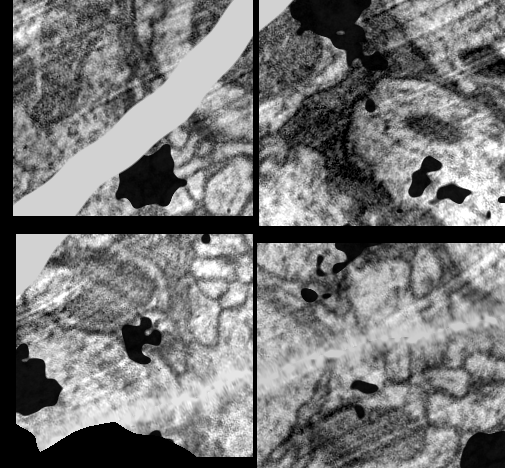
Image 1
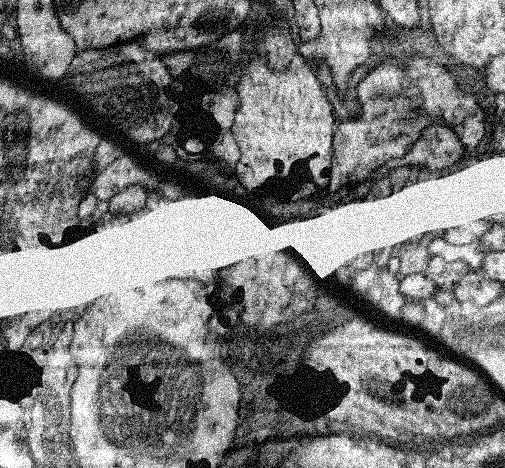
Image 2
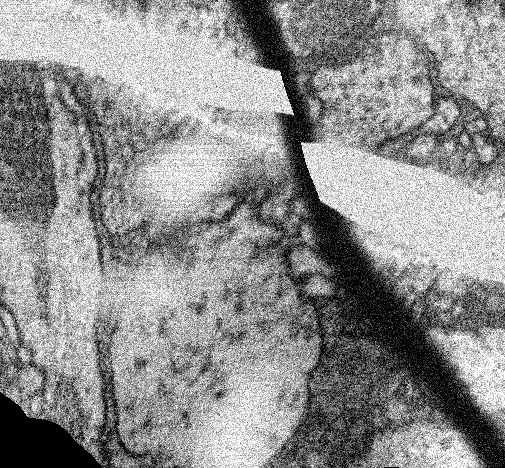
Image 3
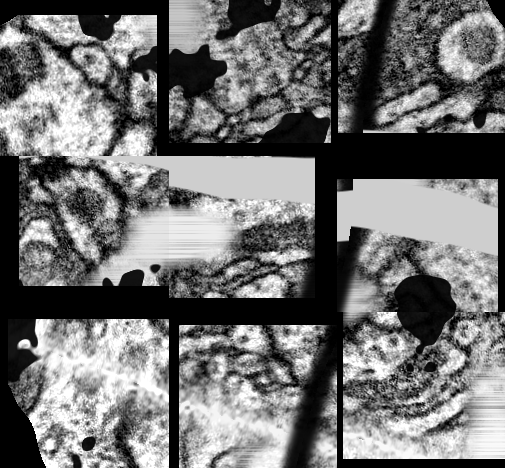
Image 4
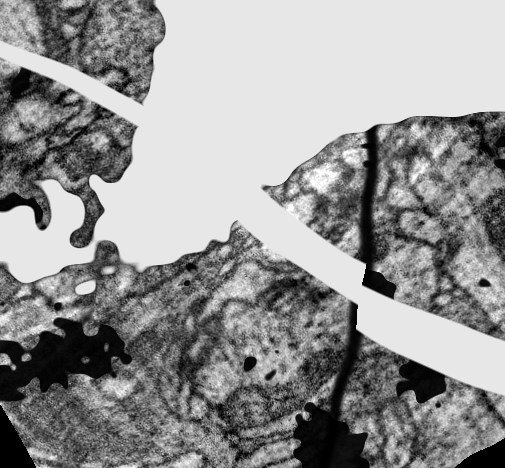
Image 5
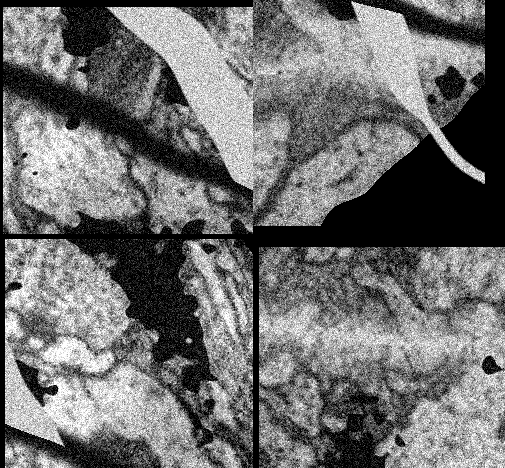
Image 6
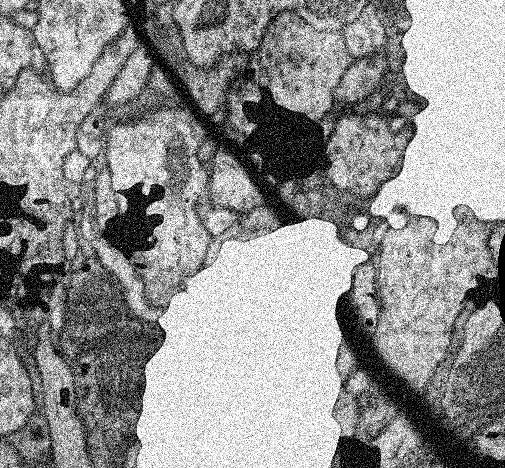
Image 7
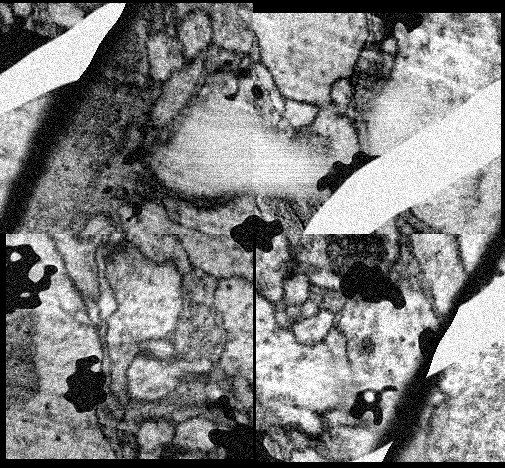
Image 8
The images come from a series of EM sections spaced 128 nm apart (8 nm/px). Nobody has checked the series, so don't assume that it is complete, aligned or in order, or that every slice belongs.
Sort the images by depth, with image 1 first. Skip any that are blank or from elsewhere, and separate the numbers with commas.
1, 2, 6, 3, 8, 7, 4, 5

